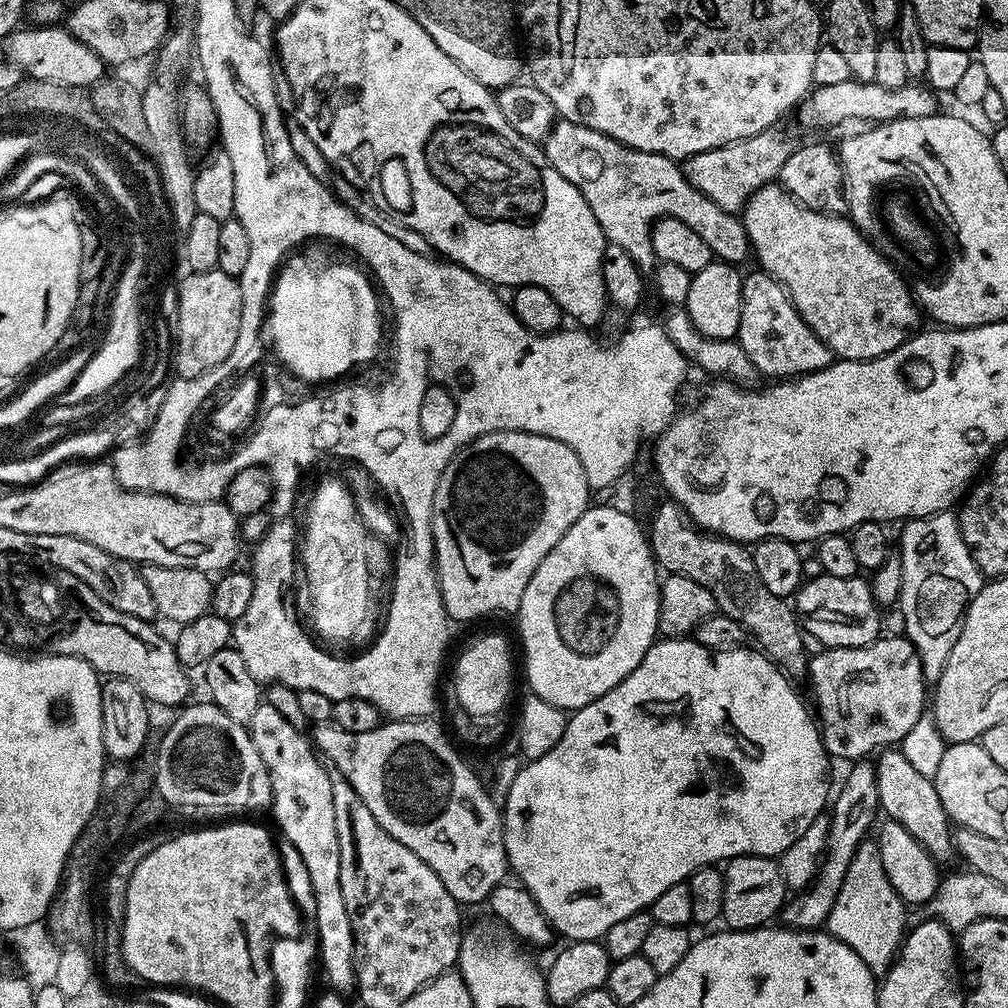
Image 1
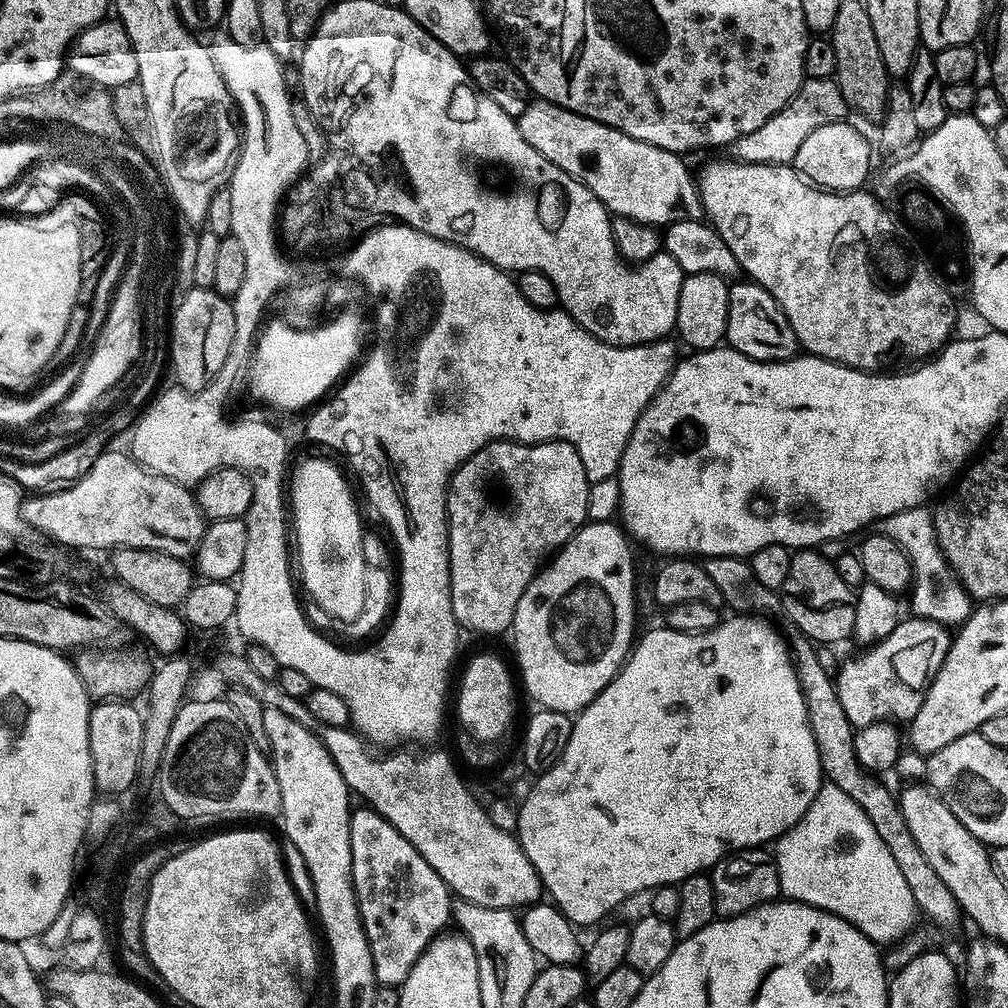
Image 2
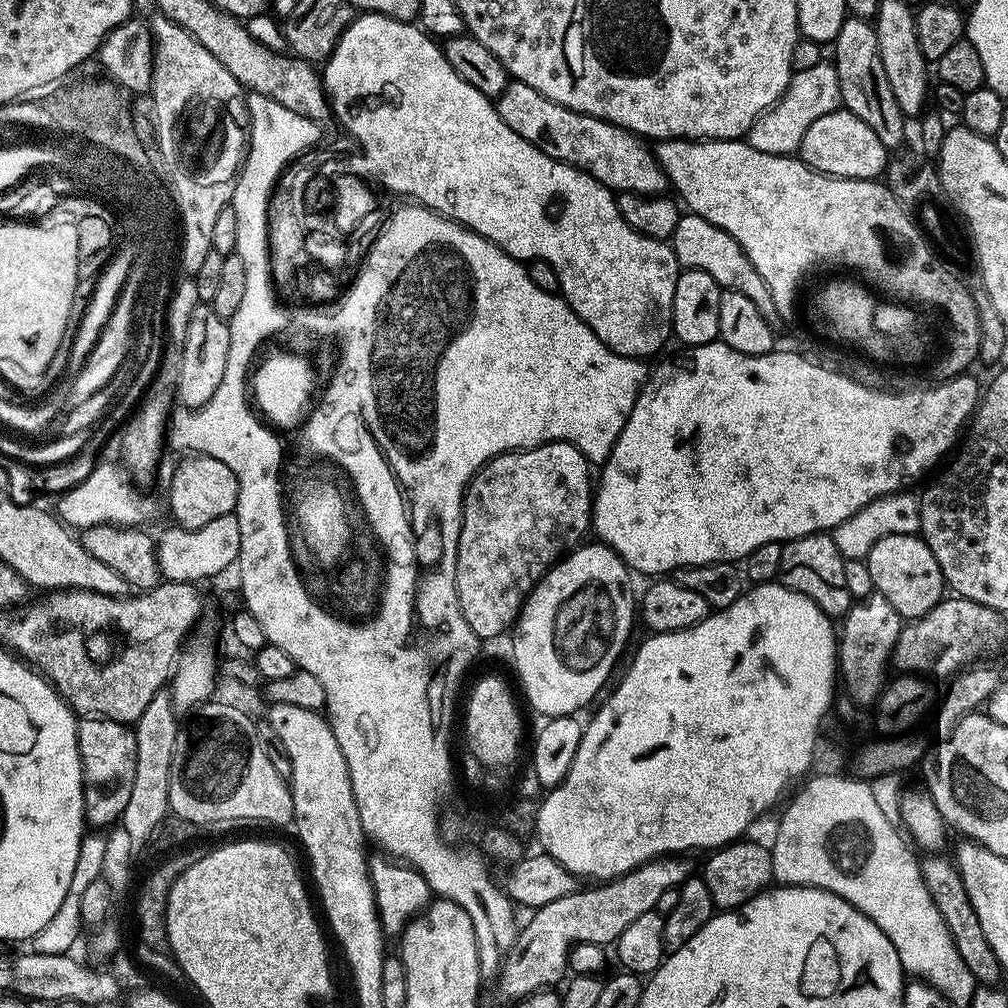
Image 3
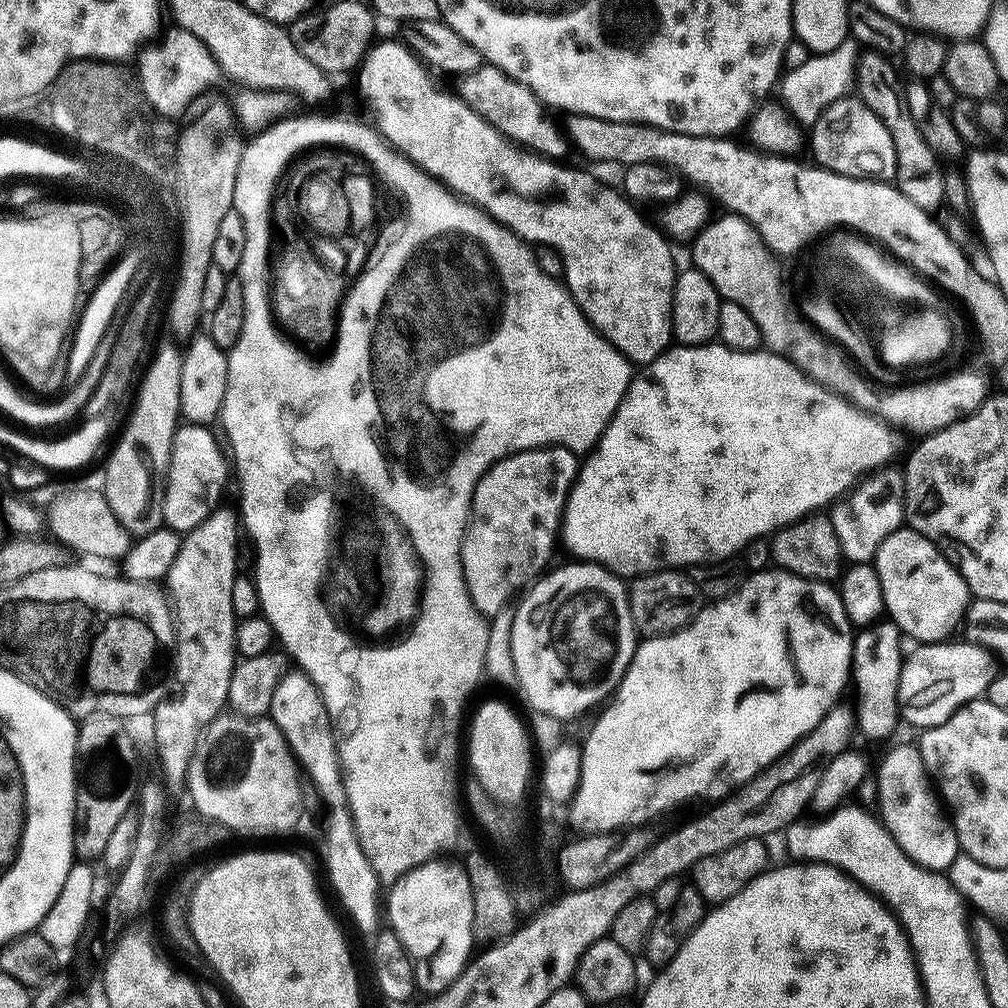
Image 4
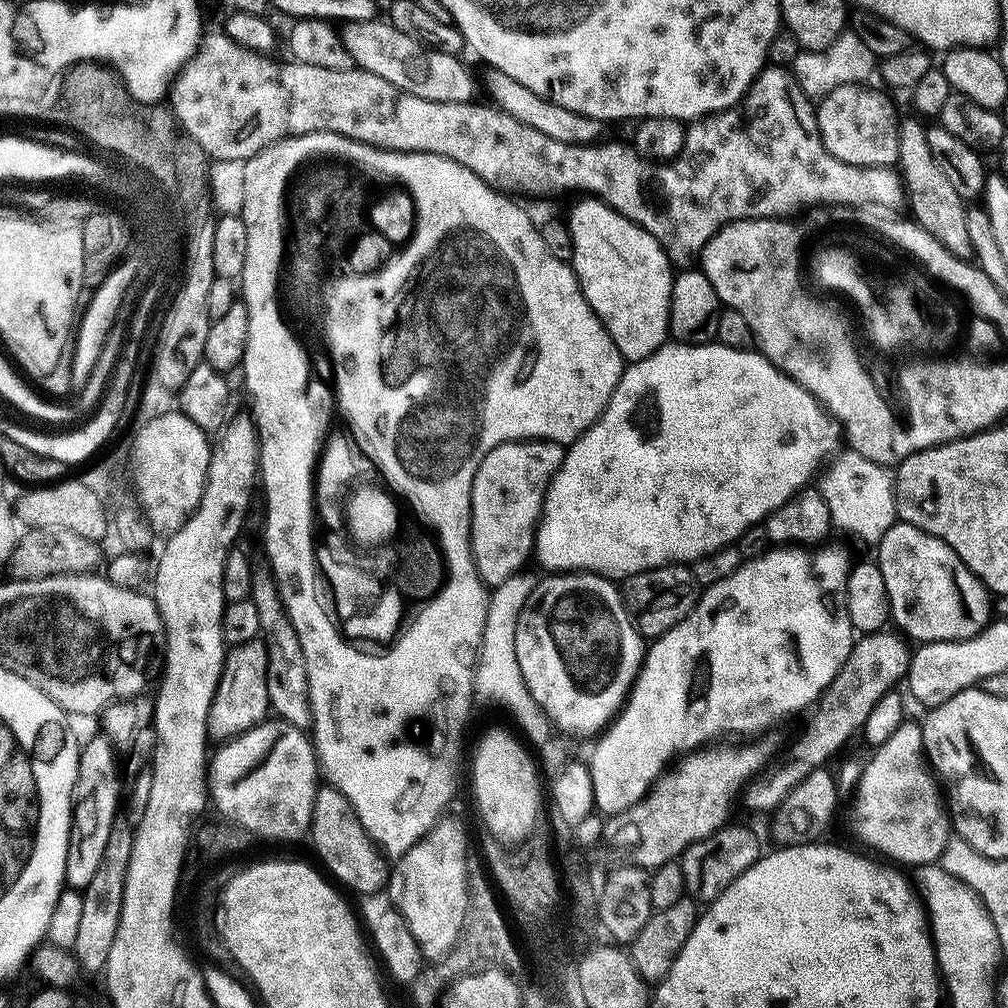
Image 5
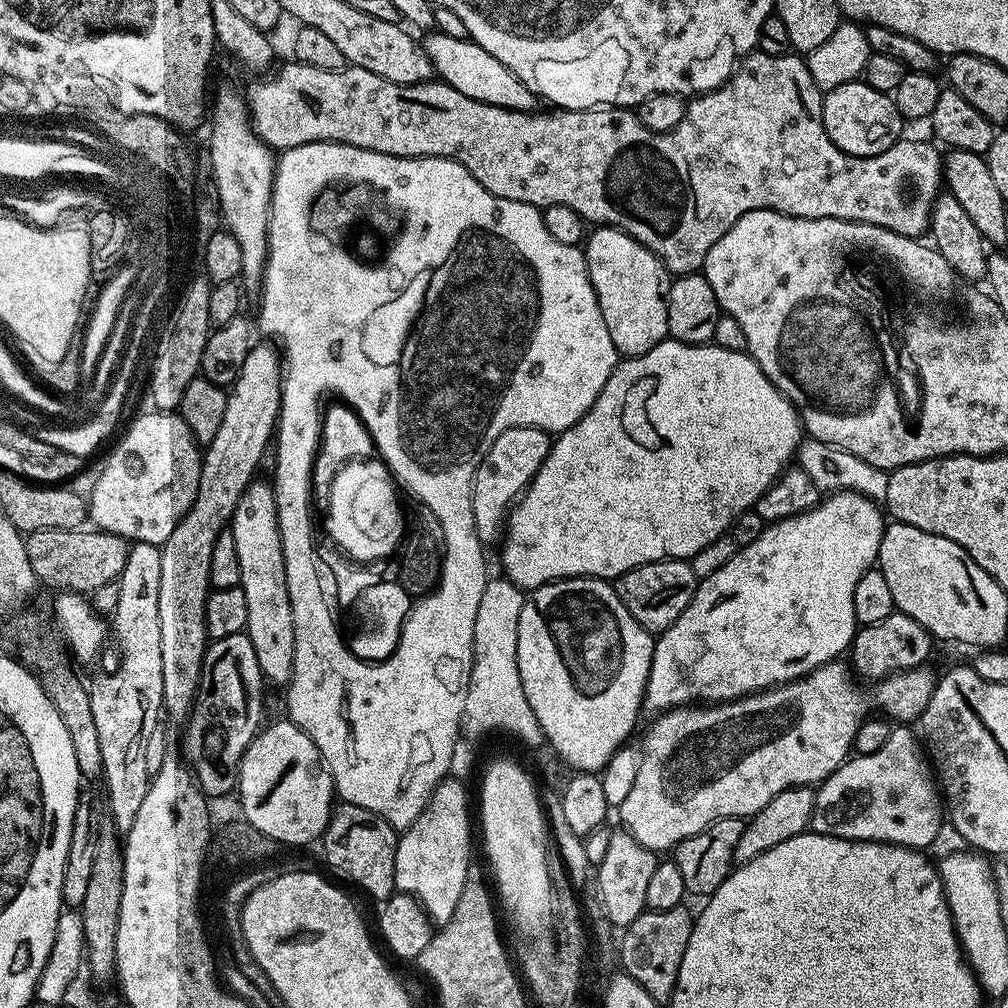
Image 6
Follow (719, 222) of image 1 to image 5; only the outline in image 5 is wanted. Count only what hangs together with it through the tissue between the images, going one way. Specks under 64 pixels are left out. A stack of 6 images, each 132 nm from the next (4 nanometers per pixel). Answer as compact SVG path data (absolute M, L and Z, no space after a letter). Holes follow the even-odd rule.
M380 18L353 25L349 31L344 37L353 63L365 72L378 74L378 78L386 78L386 82L399 88L401 93L426 98L430 102L459 104L469 103L475 97L472 95L476 92L476 80L460 56L431 51Z

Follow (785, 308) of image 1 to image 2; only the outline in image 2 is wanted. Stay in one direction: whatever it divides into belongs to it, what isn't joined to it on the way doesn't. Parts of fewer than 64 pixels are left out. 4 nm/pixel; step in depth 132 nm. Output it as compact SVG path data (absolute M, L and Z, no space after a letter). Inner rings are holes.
M733 283L728 290L728 317L726 318L727 347L746 354L752 360L790 360L797 355L796 335L778 302L761 284Z

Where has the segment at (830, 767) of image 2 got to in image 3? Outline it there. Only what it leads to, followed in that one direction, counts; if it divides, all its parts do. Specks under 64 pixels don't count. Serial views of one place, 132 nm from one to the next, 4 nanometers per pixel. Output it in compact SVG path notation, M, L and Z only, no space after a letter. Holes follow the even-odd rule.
M944 854L925 855L919 863L926 890L930 892L930 898L934 900L938 914L942 914L942 922L946 922L946 930L950 930L950 938L954 946L958 946L958 954L962 954L962 962L966 962L970 974L974 974L977 985L999 985L1000 975L1002 975L1000 963L994 950L990 950L990 942L986 942L986 934L982 934L978 914L974 914L974 906L970 906L970 896L962 886L962 878L958 874L955 863L949 857L947 860Z

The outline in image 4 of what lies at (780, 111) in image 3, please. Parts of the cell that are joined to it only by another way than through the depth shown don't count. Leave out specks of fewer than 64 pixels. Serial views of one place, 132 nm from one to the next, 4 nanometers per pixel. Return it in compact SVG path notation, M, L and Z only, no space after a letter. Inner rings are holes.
M849 38L830 52L817 52L802 66L789 68L778 84L779 99L797 125L811 126L835 100L840 100L853 87L858 45Z

